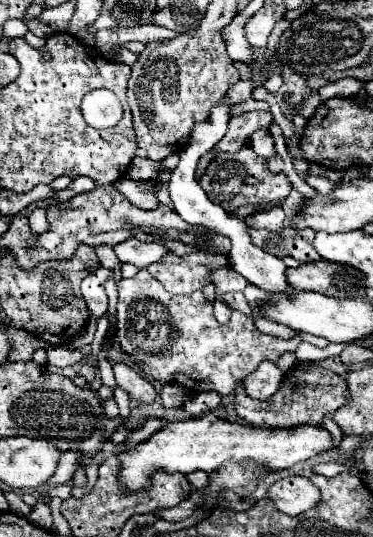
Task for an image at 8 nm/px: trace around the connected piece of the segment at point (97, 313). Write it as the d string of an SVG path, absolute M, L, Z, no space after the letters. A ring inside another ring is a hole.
M99 266L93 274L89 274L81 282L81 294L89 306L91 316L101 318L107 312L107 294L105 294L105 282L113 274L113 270Z

